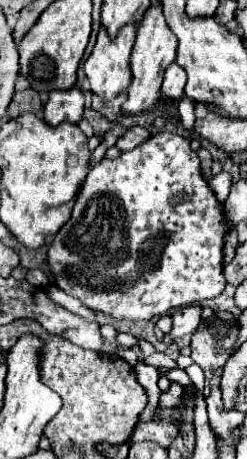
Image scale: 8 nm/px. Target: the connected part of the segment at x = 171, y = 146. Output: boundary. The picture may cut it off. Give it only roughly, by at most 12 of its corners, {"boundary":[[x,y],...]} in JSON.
{"boundary":[[157,132],[89,170],[55,284],[115,320],[215,298],[227,218]]}

